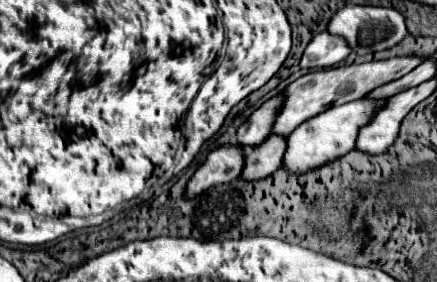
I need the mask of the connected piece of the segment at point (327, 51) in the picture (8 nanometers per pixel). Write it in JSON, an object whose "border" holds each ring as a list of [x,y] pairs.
{"border":[[[316,34],[308,48],[304,50],[304,56],[300,60],[300,68],[316,70],[316,68],[328,68],[340,64],[350,54],[350,46],[340,38],[332,34]]]}

